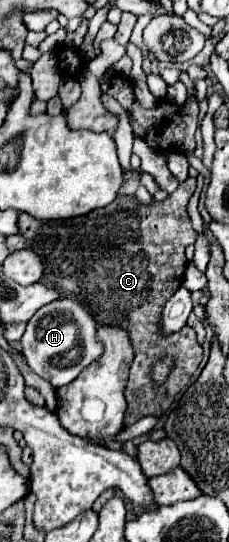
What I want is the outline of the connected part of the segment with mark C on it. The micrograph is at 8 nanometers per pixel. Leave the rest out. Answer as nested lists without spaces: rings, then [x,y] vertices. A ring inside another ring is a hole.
[[[185,179],[177,191],[165,201],[143,205],[141,211],[143,231],[131,229],[139,221],[135,209],[105,207],[81,215],[75,219],[39,221],[27,213],[19,213],[19,233],[25,237],[29,249],[33,249],[43,265],[43,281],[63,291],[63,295],[75,297],[81,305],[95,315],[99,325],[115,325],[129,333],[135,359],[129,371],[127,383],[127,411],[123,425],[129,427],[145,415],[161,417],[173,405],[175,397],[187,389],[187,383],[203,359],[203,349],[197,343],[193,327],[185,325],[181,331],[163,335],[159,329],[161,313],[169,297],[183,283],[185,273],[185,247],[195,243],[197,233],[191,227],[187,215],[187,203],[195,193],[195,179]],[[173,357],[173,369],[165,379],[165,385],[153,387],[151,367],[163,359]]]

